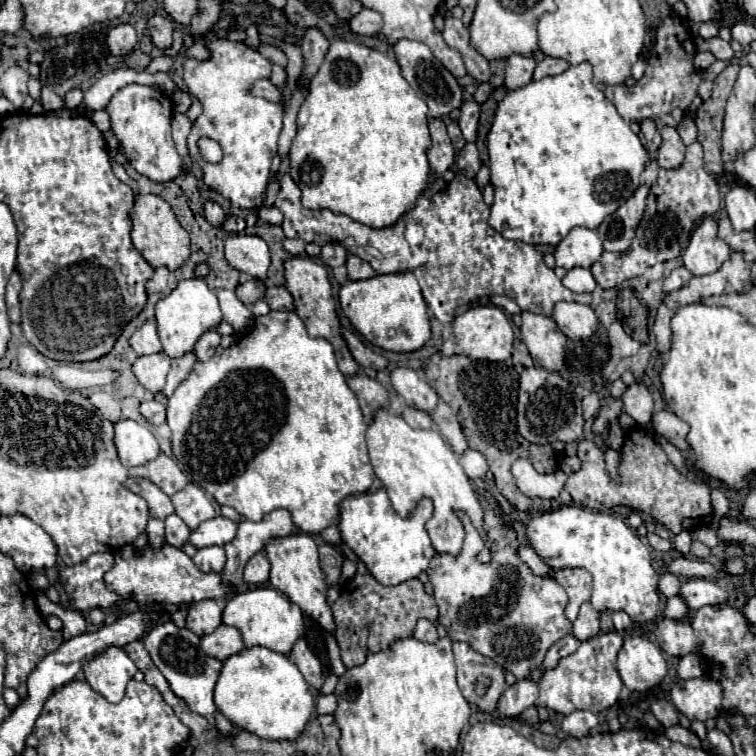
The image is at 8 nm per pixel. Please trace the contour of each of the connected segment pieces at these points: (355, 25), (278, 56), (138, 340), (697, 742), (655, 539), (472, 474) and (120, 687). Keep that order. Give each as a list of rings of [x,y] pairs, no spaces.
[[[361,9],[351,21],[349,21],[351,29],[357,33],[357,35],[367,35],[367,37],[373,37],[381,31],[383,27],[383,19],[377,11],[373,9]]]
[[[261,43],[261,45],[259,45],[259,51],[261,51],[261,55],[265,55],[265,59],[269,59],[271,63],[277,63],[277,65],[281,65],[281,67],[287,65],[287,55],[285,55],[279,47]]]
[[[147,321],[145,325],[141,325],[135,335],[131,337],[131,347],[135,353],[139,355],[151,355],[151,353],[161,353],[163,347],[161,347],[161,341],[159,341],[159,335],[157,335],[157,325]]]
[[[677,725],[677,727],[669,727],[669,729],[665,731],[665,735],[667,735],[669,739],[679,741],[679,743],[685,743],[685,745],[689,745],[689,747],[701,747],[701,739],[699,739],[693,731],[683,729],[681,725]]]
[[[647,533],[647,539],[649,539],[649,545],[651,545],[655,551],[669,551],[669,549],[671,549],[671,541],[669,541],[669,539],[661,539],[661,537],[655,535],[655,533]]]
[[[467,449],[465,453],[461,453],[459,463],[461,463],[461,467],[465,469],[465,473],[471,481],[481,481],[485,477],[487,469],[489,469],[485,457],[475,449]]]
[[[109,647],[99,657],[85,663],[83,673],[85,681],[99,695],[109,703],[119,703],[125,695],[127,683],[137,673],[137,667],[121,647]]]

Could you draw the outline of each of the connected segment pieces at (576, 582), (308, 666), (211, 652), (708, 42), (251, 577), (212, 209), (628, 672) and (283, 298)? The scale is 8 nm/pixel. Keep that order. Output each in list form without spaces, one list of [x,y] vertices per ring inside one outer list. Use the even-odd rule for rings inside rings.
[[[563,567],[563,569],[553,569],[553,577],[569,595],[569,603],[565,607],[565,617],[569,621],[577,619],[581,603],[589,601],[589,597],[591,597],[591,575],[585,569]]]
[[[303,637],[297,639],[297,643],[293,645],[293,649],[291,649],[291,653],[289,653],[287,657],[299,667],[299,671],[303,673],[305,681],[307,681],[311,687],[321,689],[321,685],[323,685],[323,669],[321,669],[321,663],[319,663],[319,659],[311,653],[311,649],[307,647],[307,643],[305,643]]]
[[[221,625],[213,633],[201,637],[201,649],[209,657],[215,657],[219,661],[225,661],[227,657],[243,651],[245,645],[243,645],[241,633],[235,627]]]
[[[697,37],[695,41],[699,51],[711,51],[717,59],[731,59],[733,57],[733,49],[727,41],[723,41],[721,37],[711,37],[711,39],[701,39]]]
[[[261,551],[261,553],[257,553],[257,555],[253,555],[253,557],[249,559],[249,563],[247,563],[247,567],[245,567],[243,579],[245,579],[245,583],[249,583],[249,585],[267,583],[267,581],[269,581],[269,569],[271,569],[269,559],[267,559],[265,551]]]
[[[205,201],[205,203],[203,203],[203,213],[205,213],[205,219],[207,219],[213,227],[221,227],[223,221],[225,221],[225,213],[223,213],[223,209],[221,209],[215,201]]]
[[[625,637],[617,657],[617,671],[631,691],[647,691],[663,681],[667,663],[663,651],[647,637]]]
[[[269,287],[265,293],[265,301],[273,311],[295,311],[293,297],[285,287]]]

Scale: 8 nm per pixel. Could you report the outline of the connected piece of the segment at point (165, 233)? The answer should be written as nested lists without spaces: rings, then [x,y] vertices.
[[[137,195],[135,197],[135,211],[133,211],[131,219],[133,219],[133,231],[131,231],[133,245],[137,247],[137,251],[143,255],[143,259],[153,269],[167,267],[169,271],[175,271],[185,265],[185,261],[191,255],[189,233],[181,227],[171,205],[165,199],[157,197],[157,195]]]

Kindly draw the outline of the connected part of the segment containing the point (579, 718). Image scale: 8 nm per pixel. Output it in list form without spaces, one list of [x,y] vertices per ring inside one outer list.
[[[573,711],[571,715],[563,717],[561,721],[561,729],[565,731],[565,735],[569,737],[585,737],[589,735],[589,731],[597,725],[597,715],[591,711]]]

